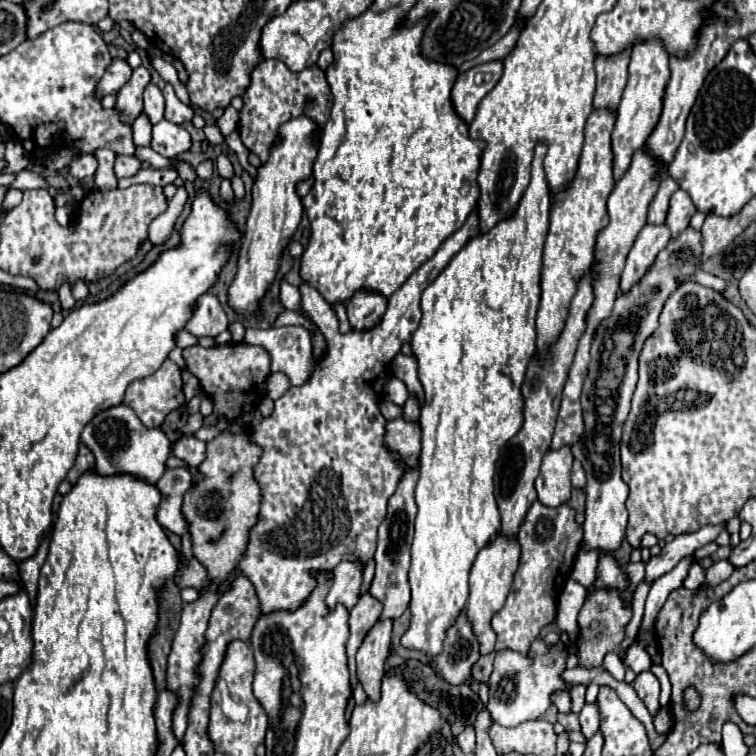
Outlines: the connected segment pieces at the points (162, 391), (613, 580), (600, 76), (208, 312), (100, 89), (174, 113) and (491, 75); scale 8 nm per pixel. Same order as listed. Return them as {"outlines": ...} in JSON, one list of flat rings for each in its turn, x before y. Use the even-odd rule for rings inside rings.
{"outlines":[[[166,359,154,375,130,383,122,403,132,407,146,427,160,427,170,411,184,405,184,399,180,369]],[[600,555,600,565,596,573,596,581,592,587,616,587,624,589,628,585,624,573,620,571,620,565,614,561,612,555]],[[630,49,614,57,596,59,594,109,608,109,608,111,618,109,622,91,628,81,628,61,630,61]],[[206,293,198,299,198,305,194,309,194,317,188,321,186,331,194,337,216,337,228,327,228,318,220,301]],[[114,59,112,65,102,75,102,79,98,81,98,87,96,87,98,97,96,99,102,99,106,95,116,95,122,89,122,85,130,79,130,75,132,75,130,65,124,59]],[[166,83,166,87,162,89,164,97,166,97,166,111,164,111,164,119,172,121,172,123,188,123,194,117,194,111,190,107,186,107,174,93,172,85]],[[488,61,480,63,466,73,458,75,452,87,452,105,460,119,470,123,476,115,478,103,484,99,486,93,494,89,502,75,502,61]]]}

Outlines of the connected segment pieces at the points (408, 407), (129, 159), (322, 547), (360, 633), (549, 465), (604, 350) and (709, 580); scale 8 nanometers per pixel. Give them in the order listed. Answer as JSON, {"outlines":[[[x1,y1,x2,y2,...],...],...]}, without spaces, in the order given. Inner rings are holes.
{"outlines":[[[408,397,406,405,404,405,404,417,408,421,416,421,420,417,420,407,418,407,418,401,414,397]],[[118,155,114,161,114,175,120,177,132,177,140,169,140,161,134,155]],[[472,211,462,229,450,235,440,245,436,255,428,259,420,269,416,269,410,279,388,299,388,309,382,321,368,333,352,329,342,335,338,331,338,317,330,309,330,305,326,305,326,301,318,297,316,289,310,289,310,285,300,285,302,307,324,333,328,349,318,365,318,371,314,369,306,385,290,387,284,397,274,401,272,415,264,417,262,423,250,429,248,435,250,441,264,451,258,465,254,467,254,479,260,487,262,501,258,521,248,533,248,547,242,561,238,563,238,569,256,589,260,615,300,609,310,597,312,589,316,589,318,585,316,573,332,571,340,561,354,561,364,569,366,563,374,557,376,529,386,517,386,503,404,471,404,465,396,459,396,455,386,451,382,445,386,419,378,411,376,401,382,397,382,385,390,377,388,371,394,355,400,351,402,343,410,341,414,329,418,329,418,321,422,317,418,297,422,295,422,289,426,289,426,285,430,285,430,281,434,281,434,277,442,273,442,269,462,249,462,245,466,245,466,241,470,241,478,233,478,213]],[[370,593,362,595,360,601,356,603,356,607,350,611,350,619,348,619,348,627,350,627,350,639,346,643,346,655,348,655,348,671,350,671,350,689,356,689,356,661,354,655,360,647,360,643,364,641,366,633,376,625,378,621,378,613,382,611,382,605,378,605,378,601,374,601,370,597]],[[562,447,558,451,548,451,542,459,540,475,534,483,538,491,538,501,546,507,558,507,568,503,570,499,570,465,572,453,570,447]],[[686,229,678,239,672,239,668,247,658,253,650,273,642,277,634,289,622,297,618,293,612,315,598,327,594,345,592,345,592,361,588,369,588,377,582,389,582,409,584,409,584,435,576,445,572,445,574,459,578,459,586,471,586,521,584,521,584,537,582,545,586,551,614,553,620,549,626,537,626,497,628,485,620,477,620,435,622,425,630,411,630,399,638,381,638,353,650,337,650,333,658,327,658,313,666,303,666,297,678,287,682,279,698,269,698,253,700,247,700,231]],[[718,561,714,563,708,571,706,571,706,579,702,583,702,587,716,587,718,583,726,581,726,577,730,577,730,573,734,571,734,567,730,565,730,561]]]}

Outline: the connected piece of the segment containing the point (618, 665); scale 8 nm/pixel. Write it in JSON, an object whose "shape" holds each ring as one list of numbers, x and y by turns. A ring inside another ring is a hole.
{"shape":[[606,653,602,667,618,681,624,681,624,663,620,661,620,657,616,653]]}

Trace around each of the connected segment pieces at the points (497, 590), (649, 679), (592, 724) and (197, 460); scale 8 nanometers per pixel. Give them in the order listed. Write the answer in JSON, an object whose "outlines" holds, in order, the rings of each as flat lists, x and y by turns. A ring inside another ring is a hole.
{"outlines":[[[498,535,496,541,492,545,488,545,486,549,482,549,472,565,472,573,470,573,470,597,468,597,468,605,466,605,466,615,468,615,468,623,472,627,472,633,478,639,480,645,480,655,488,655,490,651,494,651,494,643,496,643,496,633,490,625,492,617,502,609,506,595,510,591,512,585,512,577,518,569,518,559,520,559,520,549,518,549,518,541]],[[646,671,646,673,640,673,636,677,636,681,632,683,634,691,638,693,638,697,642,699,642,703,646,705,646,709,650,711,650,715,654,717,658,711,660,711,660,703,658,703,658,697,660,697,660,683,658,679,654,677,654,673]],[[586,703,580,711,580,725,582,725,582,733,586,739,590,739,598,727,600,727,600,709,598,703]],[[180,435,174,443,172,451,178,459,186,461,188,467,198,467,206,459,206,443,196,439,194,435]]]}

